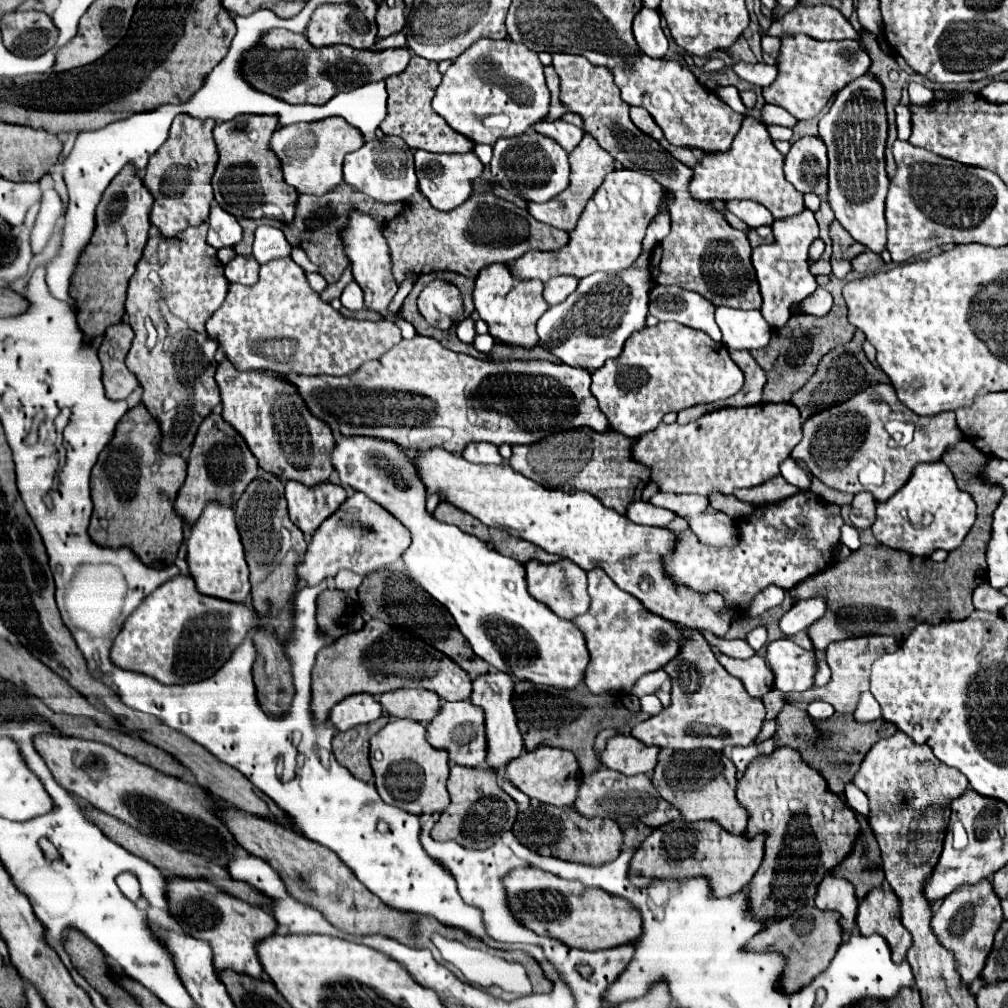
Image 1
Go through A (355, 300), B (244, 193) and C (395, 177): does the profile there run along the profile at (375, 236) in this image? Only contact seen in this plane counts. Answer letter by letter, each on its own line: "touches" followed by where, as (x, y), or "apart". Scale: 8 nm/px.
A: touches (361, 290)
B: apart
C: apart

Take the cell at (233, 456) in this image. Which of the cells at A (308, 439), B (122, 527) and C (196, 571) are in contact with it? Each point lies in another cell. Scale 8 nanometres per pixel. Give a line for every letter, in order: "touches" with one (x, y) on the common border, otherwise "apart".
A: touches (243, 440)
B: touches (177, 495)
C: touches (205, 507)

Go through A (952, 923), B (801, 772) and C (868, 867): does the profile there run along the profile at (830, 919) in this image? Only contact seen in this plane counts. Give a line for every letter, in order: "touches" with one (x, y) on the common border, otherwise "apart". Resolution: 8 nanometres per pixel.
A: apart
B: touches (790, 914)
C: apart

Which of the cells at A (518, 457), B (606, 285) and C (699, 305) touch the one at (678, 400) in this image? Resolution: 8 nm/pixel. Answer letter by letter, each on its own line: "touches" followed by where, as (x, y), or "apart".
A: touches (622, 434)
B: touches (621, 351)
C: touches (693, 328)

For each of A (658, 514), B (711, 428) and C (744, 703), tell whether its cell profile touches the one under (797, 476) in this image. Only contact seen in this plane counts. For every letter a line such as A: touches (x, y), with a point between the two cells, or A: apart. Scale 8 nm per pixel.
A: apart
B: touches (781, 462)
C: apart

